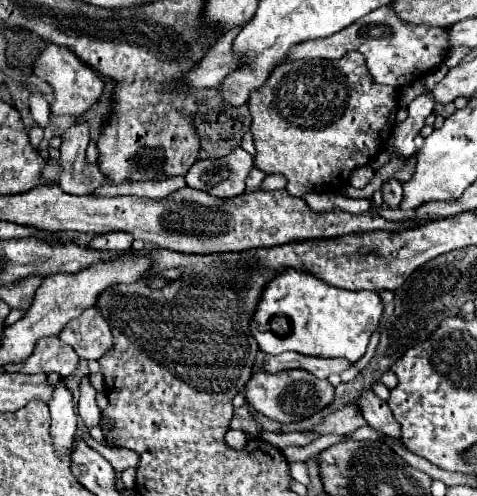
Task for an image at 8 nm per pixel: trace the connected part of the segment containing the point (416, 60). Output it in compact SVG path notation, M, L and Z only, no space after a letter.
M384 5L384 9L376 9L368 13L368 17L362 17L356 21L356 25L350 25L348 29L342 29L340 33L334 33L332 37L316 39L316 41L302 41L292 47L292 53L284 61L298 61L298 59L340 59L348 51L356 49L366 57L366 63L370 67L370 75L376 83L392 85L396 89L406 87L414 79L426 75L430 69L440 65L446 59L448 45L448 29L440 27L428 27L428 25L412 25L406 21L400 21L396 13L392 13L390 5Z

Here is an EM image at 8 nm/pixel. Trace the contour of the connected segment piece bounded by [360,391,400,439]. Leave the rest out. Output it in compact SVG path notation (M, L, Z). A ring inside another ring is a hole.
M364 391L362 393L360 407L362 407L362 415L364 415L366 423L372 429L384 431L390 437L400 439L400 423L394 419L390 407L384 401L380 401L372 391Z

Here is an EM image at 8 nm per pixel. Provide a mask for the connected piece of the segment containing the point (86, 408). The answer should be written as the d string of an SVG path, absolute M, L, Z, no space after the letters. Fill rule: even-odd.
M88 377L82 379L80 383L80 401L78 401L78 413L86 427L94 427L100 423L100 407L94 401L94 387L88 383Z

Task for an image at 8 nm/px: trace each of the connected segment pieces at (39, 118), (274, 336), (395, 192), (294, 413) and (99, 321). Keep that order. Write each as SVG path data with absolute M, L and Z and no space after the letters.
M32 93L30 95L30 113L32 113L34 121L42 129L46 129L50 125L50 115L52 115L50 113L50 105L48 105L48 101L40 93Z
M284 269L264 287L264 297L260 297L260 305L256 305L250 333L258 349L266 355L294 351L310 357L340 357L356 363L364 357L382 313L384 301L376 291L346 291L322 283L308 271Z
M391 178L382 186L382 194L384 202L390 209L399 208L399 203L402 200L403 189L401 184L396 179Z
M258 371L246 385L244 393L248 405L268 419L274 419L278 423L294 423L308 419L310 415L322 411L334 401L334 387L326 379L318 379L316 375L308 371L284 371L270 375L266 371Z
M88 307L78 319L64 325L58 335L64 343L68 343L80 359L100 359L108 349L112 349L112 333L102 317L100 309Z

